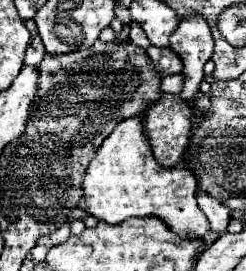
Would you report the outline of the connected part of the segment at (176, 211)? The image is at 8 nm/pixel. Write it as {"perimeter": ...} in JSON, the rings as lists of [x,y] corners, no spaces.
{"perimeter":[[[139,114],[139,118],[127,118],[119,122],[119,126],[115,126],[115,130],[103,140],[95,158],[89,162],[89,168],[83,178],[83,192],[85,192],[83,204],[87,212],[95,216],[97,220],[103,220],[109,224],[119,224],[131,216],[139,216],[139,218],[157,216],[157,218],[163,218],[163,222],[171,230],[175,230],[179,236],[191,236],[191,238],[203,236],[209,230],[209,222],[197,204],[195,176],[187,168],[185,170],[183,168],[163,168],[155,162],[151,146],[143,134],[141,120],[143,120],[143,114]]]}

